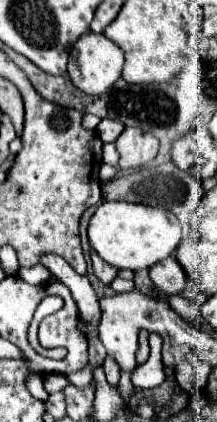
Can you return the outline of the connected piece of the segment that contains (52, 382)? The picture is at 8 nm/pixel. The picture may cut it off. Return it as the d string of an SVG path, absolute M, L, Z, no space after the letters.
M49 373L45 375L45 389L47 393L55 393L55 391L63 391L67 385L69 385L69 379L61 373Z

